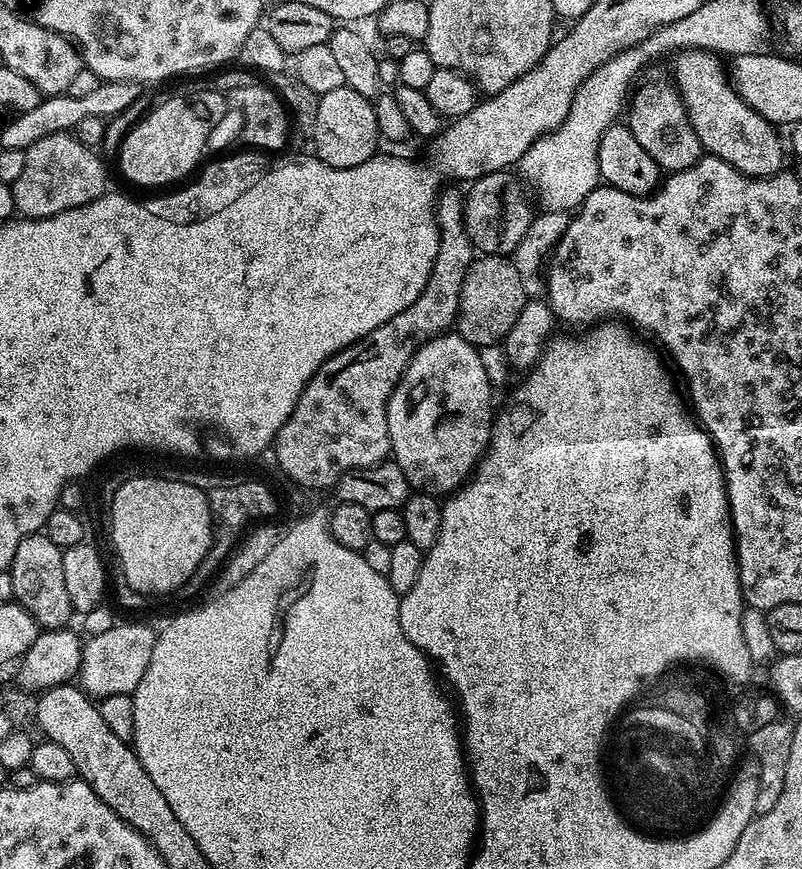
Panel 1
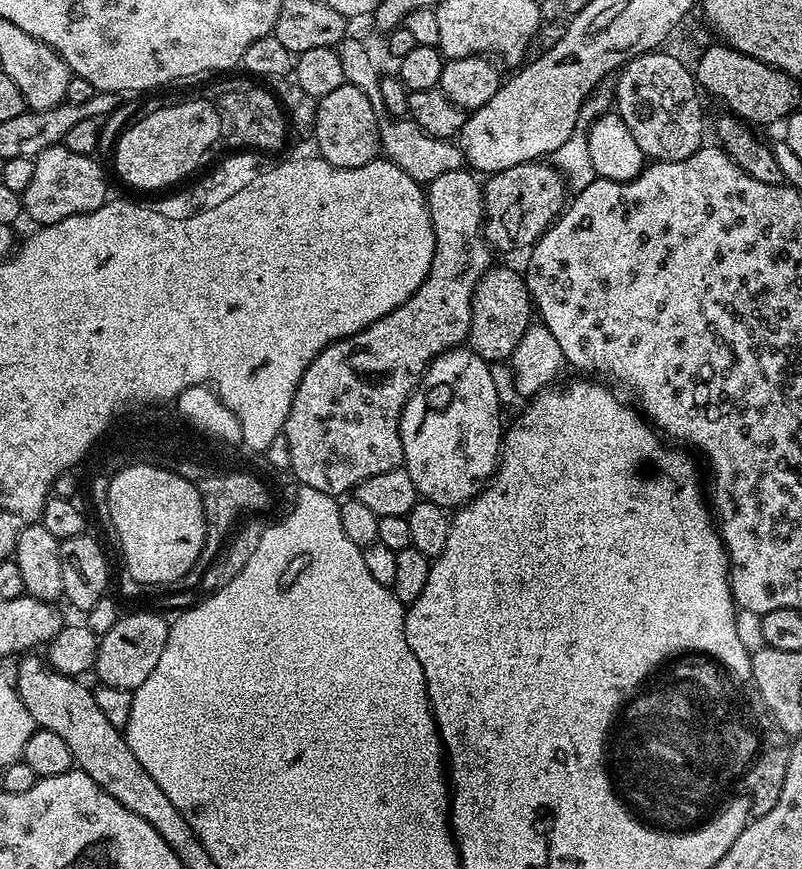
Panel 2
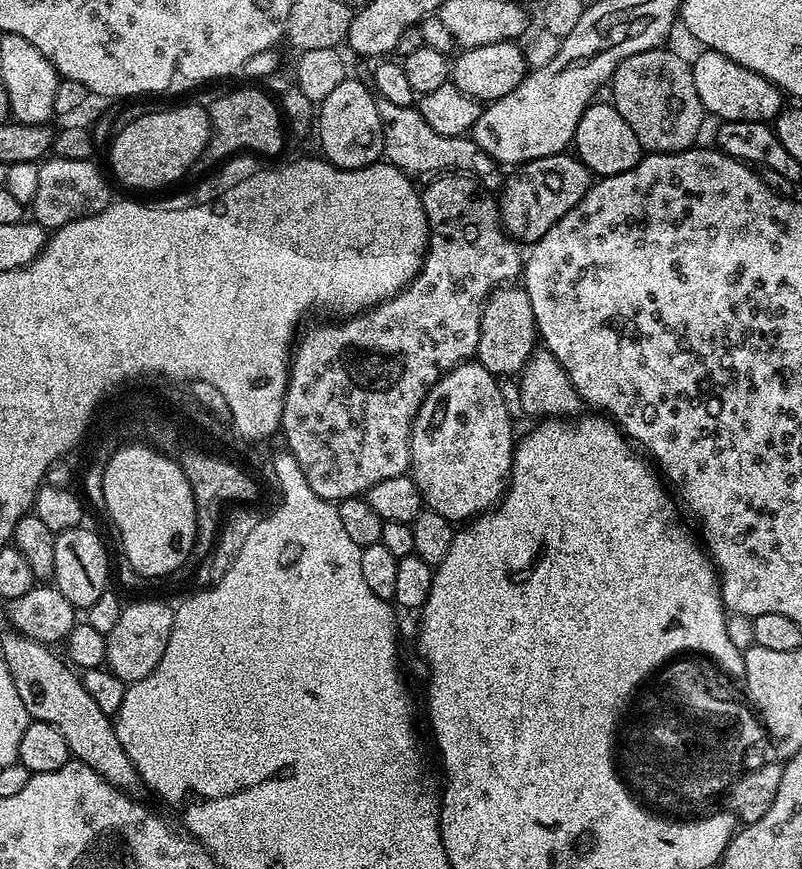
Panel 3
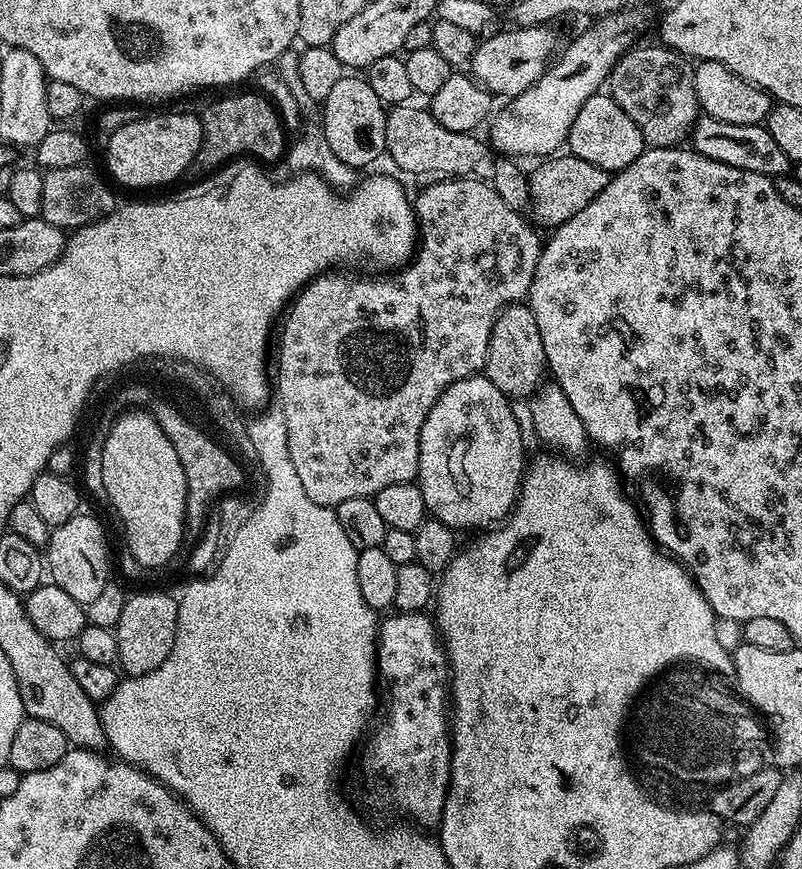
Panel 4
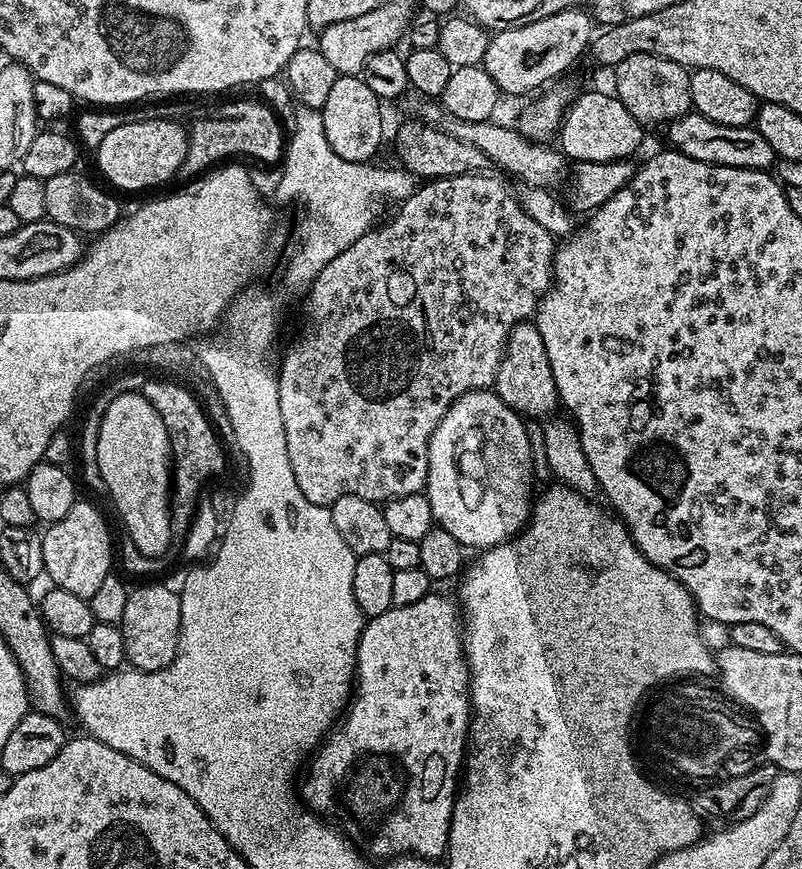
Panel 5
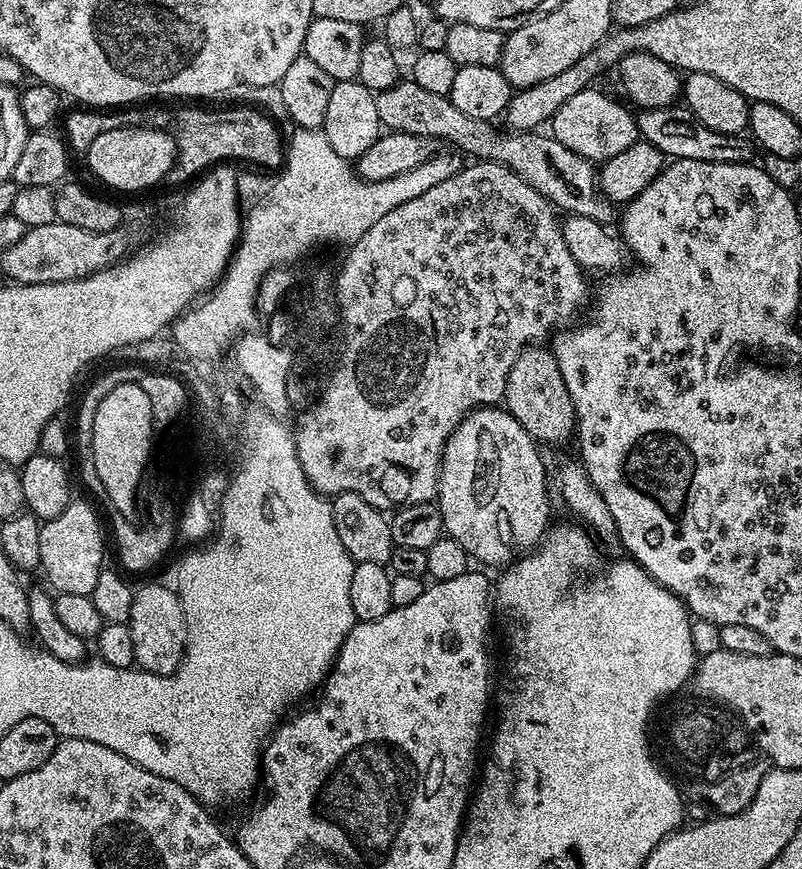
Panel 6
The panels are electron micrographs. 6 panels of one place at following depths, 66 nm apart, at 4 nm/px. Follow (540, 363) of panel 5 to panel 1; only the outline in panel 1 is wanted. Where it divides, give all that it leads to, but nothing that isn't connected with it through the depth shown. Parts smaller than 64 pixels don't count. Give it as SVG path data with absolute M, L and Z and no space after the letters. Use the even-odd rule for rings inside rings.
M485 256L473 259L468 273L462 278L460 305L454 325L455 331L466 342L482 349L500 344L514 326L525 304L526 297L518 271L507 256Z

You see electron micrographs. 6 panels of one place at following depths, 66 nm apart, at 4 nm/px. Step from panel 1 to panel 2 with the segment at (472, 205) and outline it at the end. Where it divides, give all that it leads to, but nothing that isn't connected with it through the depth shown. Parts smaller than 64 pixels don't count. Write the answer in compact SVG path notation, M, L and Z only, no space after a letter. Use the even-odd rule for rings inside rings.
M548 162L519 164L501 172L493 172L483 181L482 187L484 239L488 247L497 253L512 252L515 248L531 249L566 207L566 181L556 167Z

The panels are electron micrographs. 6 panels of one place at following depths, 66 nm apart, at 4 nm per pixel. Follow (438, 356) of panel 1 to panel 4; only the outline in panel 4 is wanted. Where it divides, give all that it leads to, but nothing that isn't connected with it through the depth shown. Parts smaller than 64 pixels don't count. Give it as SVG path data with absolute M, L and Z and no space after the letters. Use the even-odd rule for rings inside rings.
M477 374L462 378L458 382L454 382L450 385L447 390L436 399L434 406L430 410L430 414L426 416L426 422L422 424L420 449L418 450L418 470L416 471L416 480L422 490L422 498L428 507L427 515L431 517L431 519L440 520L446 526L453 528L453 530L461 530L460 528L480 528L476 530L488 530L493 526L499 525L501 522L507 520L508 515L510 515L513 508L516 507L516 499L520 497L520 483L524 481L525 471L526 453L524 443L522 442L522 434L518 430L518 422L514 422L514 414L512 413L512 405L509 397L504 396L502 390L498 390L498 386L494 386L494 382L490 382L487 376Z

